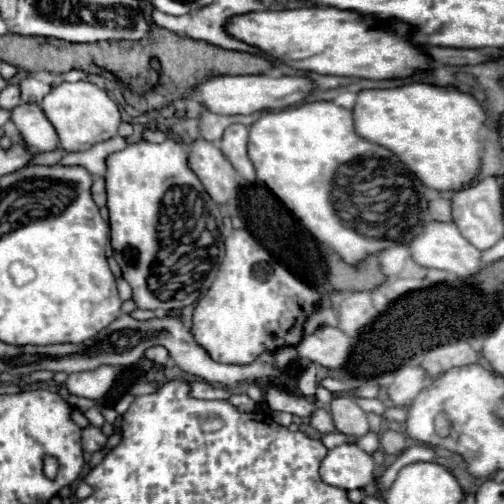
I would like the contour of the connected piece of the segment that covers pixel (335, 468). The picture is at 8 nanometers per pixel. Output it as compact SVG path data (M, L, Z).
M340 444L328 452L322 460L320 476L326 484L352 490L364 488L374 480L376 462L374 458L360 450L356 444Z

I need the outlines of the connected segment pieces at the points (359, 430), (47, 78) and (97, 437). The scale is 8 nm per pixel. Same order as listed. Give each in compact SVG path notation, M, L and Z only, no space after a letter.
M338 396L332 400L332 418L336 430L342 434L360 438L370 430L364 410L348 396Z
M42 71L33 75L32 73L20 82L20 92L22 92L22 102L32 102L32 104L42 104L44 96L50 94L54 75Z
M88 426L88 428L82 432L82 440L84 440L84 452L88 452L88 454L102 452L102 450L106 448L106 436L102 434L100 428Z

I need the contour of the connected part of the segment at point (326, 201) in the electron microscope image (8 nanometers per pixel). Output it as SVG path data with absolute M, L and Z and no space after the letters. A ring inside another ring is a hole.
M310 102L278 112L266 112L250 130L248 156L254 162L258 178L288 206L288 210L294 208L294 216L302 226L348 264L360 264L366 256L378 254L390 246L410 244L410 240L420 234L422 224L426 224L428 200L418 192L414 176L390 150L362 140L354 130L352 112L332 102ZM378 200L396 200L396 212L378 212Z

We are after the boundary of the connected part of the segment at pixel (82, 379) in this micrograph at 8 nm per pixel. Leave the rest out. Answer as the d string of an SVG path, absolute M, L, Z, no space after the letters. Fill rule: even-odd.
M100 366L92 372L70 374L66 380L66 390L74 396L80 396L80 398L100 400L112 388L114 378L116 378L116 368Z

